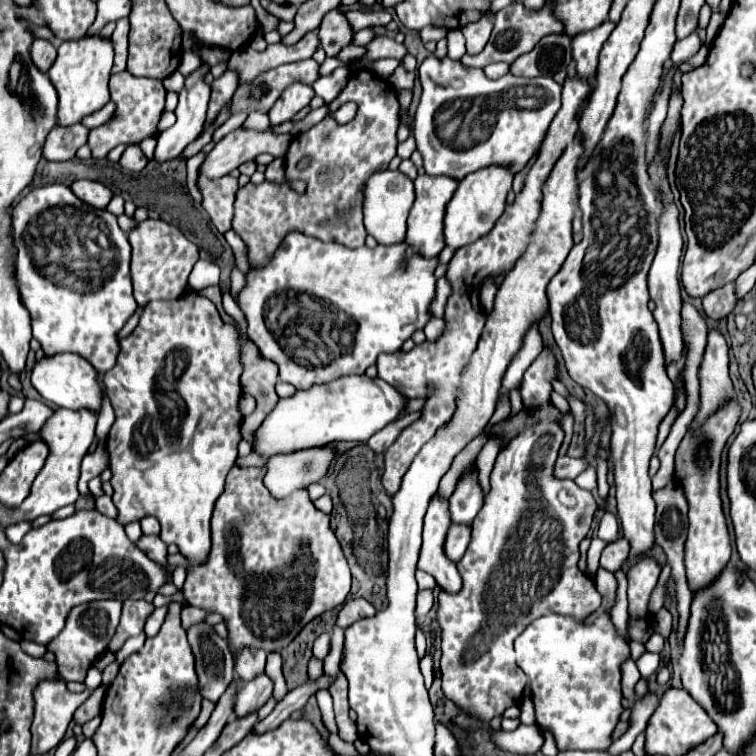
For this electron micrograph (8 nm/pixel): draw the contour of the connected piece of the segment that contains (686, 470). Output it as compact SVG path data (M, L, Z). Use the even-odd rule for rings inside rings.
M737 402L727 404L719 412L715 412L705 426L693 434L685 436L679 446L675 464L677 464L677 480L683 484L685 496L689 500L689 536L685 542L685 572L687 584L693 594L707 588L729 562L731 556L731 540L727 530L727 520L723 516L721 498L719 498L719 466L721 466L721 452L727 438L733 434L739 422L741 408Z

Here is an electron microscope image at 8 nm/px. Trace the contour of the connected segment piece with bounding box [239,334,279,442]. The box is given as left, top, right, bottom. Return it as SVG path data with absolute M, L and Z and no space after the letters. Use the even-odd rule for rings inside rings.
M239 334L241 344L241 388L245 394L251 394L255 398L255 410L243 420L241 434L247 442L253 440L253 432L259 428L259 424L265 420L269 410L277 404L279 396L275 392L277 382L277 364L271 360L265 360L259 352L259 348L251 340L243 340Z

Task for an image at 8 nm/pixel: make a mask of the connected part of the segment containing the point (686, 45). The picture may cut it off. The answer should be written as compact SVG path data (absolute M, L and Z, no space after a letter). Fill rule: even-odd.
M695 32L691 36L687 36L685 40L675 42L675 48L673 48L673 54L671 54L673 64L681 64L681 62L689 60L691 56L695 56L699 52L701 46L703 44L701 44L701 40L699 40L699 36Z

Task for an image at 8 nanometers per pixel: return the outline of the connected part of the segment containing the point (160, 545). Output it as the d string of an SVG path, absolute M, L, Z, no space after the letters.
M141 536L137 542L137 548L141 548L151 560L167 564L165 556L167 556L167 544L159 540L159 536Z

